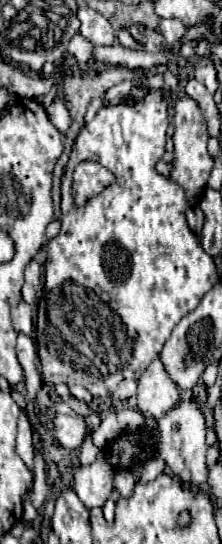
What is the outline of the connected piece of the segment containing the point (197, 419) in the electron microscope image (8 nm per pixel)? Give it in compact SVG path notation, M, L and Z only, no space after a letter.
M192 395L190 399L180 401L176 407L172 407L160 421L158 421L158 431L160 431L160 439L158 439L158 447L160 453L166 461L166 465L170 467L170 471L180 477L182 483L186 485L204 485L206 483L206 419L204 419L204 411L202 405L198 401L196 395Z

